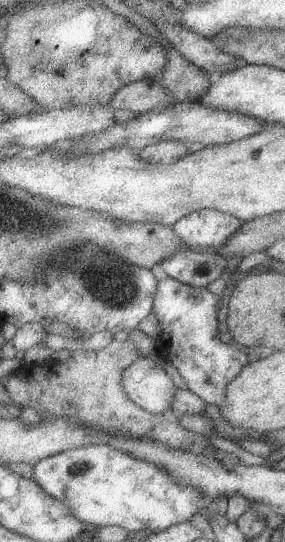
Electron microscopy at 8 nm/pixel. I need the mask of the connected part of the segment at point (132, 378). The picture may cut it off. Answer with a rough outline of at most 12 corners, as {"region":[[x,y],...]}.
{"region":[[149,356],[123,372],[131,401],[151,413],[173,408],[178,387]]}

